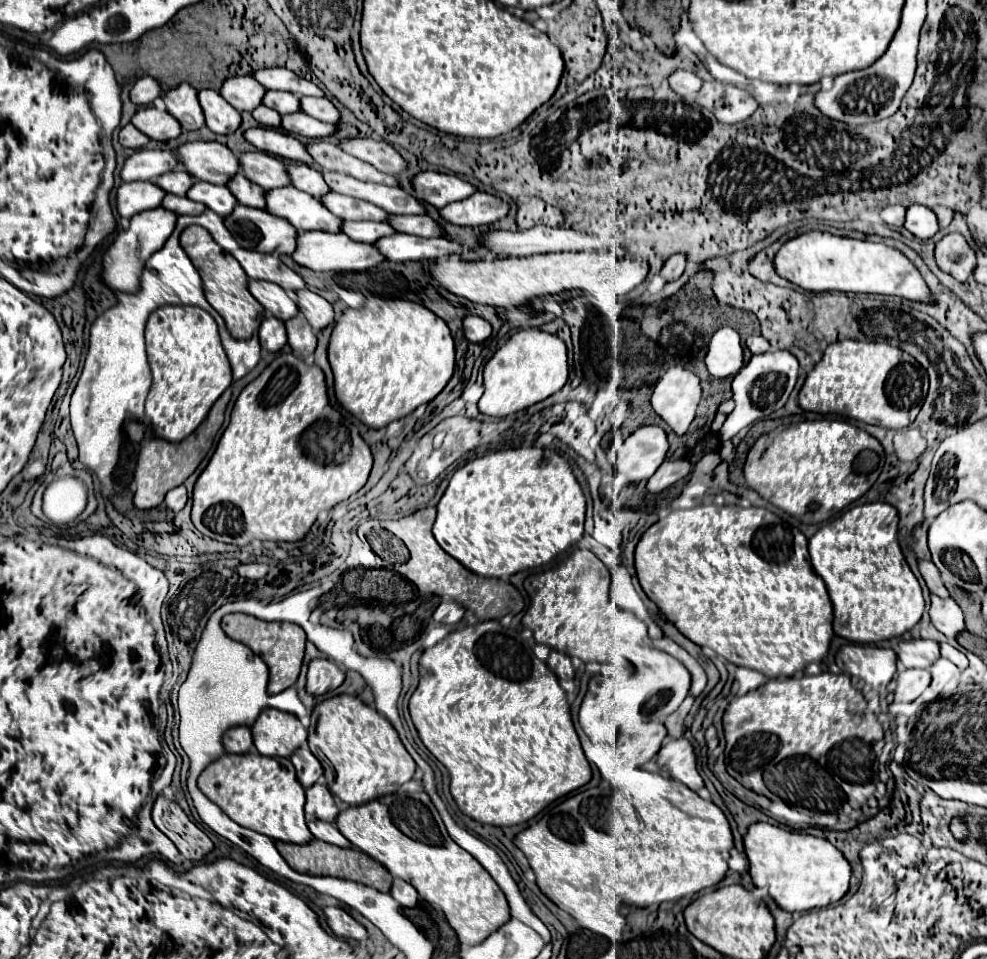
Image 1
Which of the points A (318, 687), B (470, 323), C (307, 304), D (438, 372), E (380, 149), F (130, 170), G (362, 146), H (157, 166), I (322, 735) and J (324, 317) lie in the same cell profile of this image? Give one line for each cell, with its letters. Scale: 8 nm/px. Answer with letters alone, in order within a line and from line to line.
A
B
C J
D
E G
F H
I

